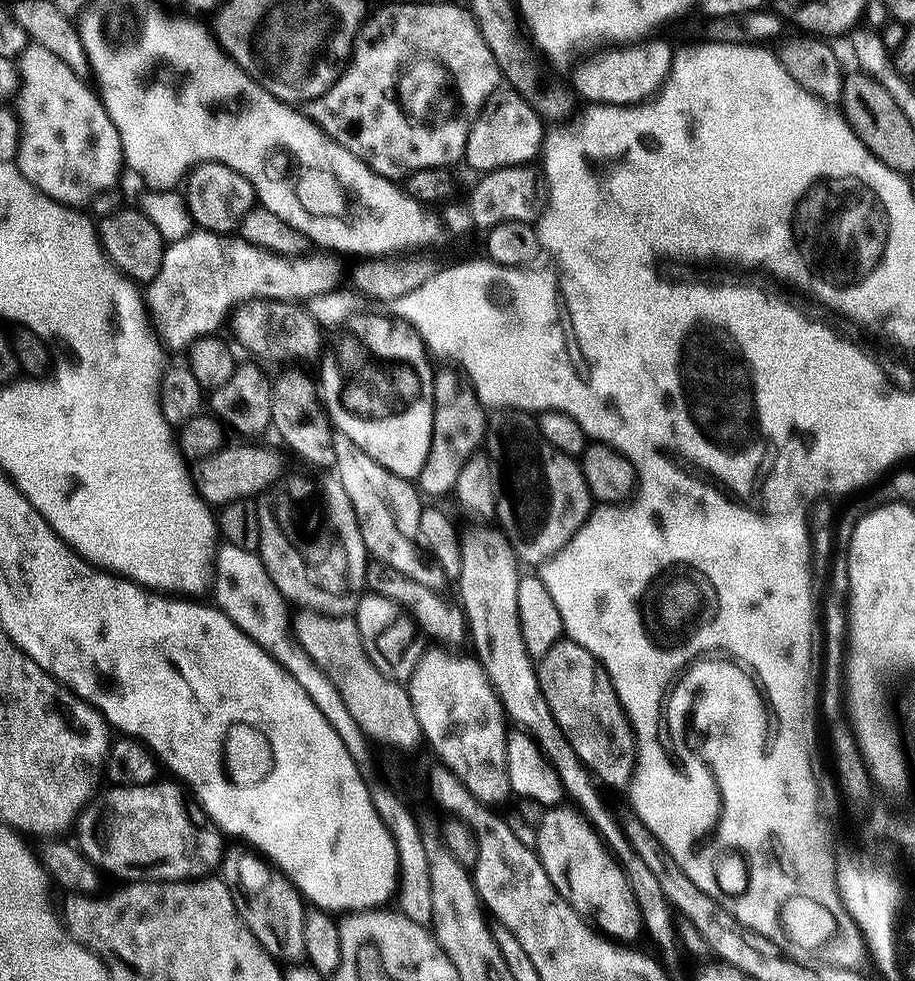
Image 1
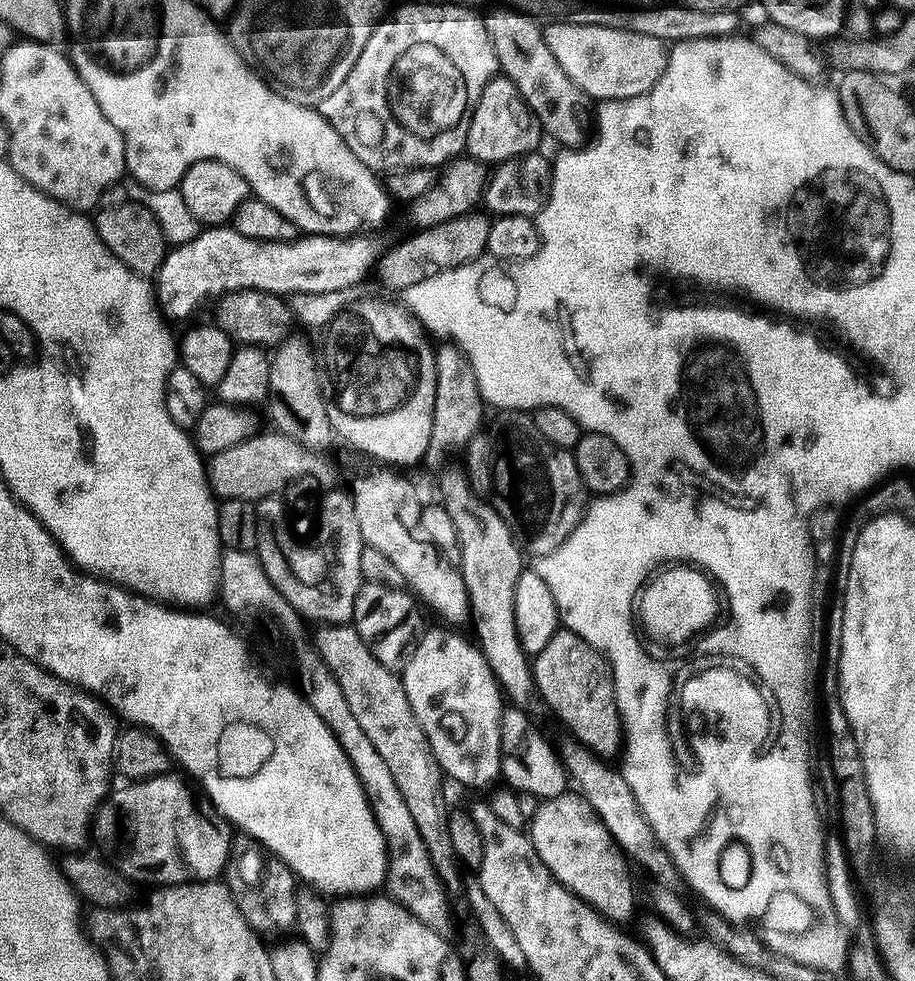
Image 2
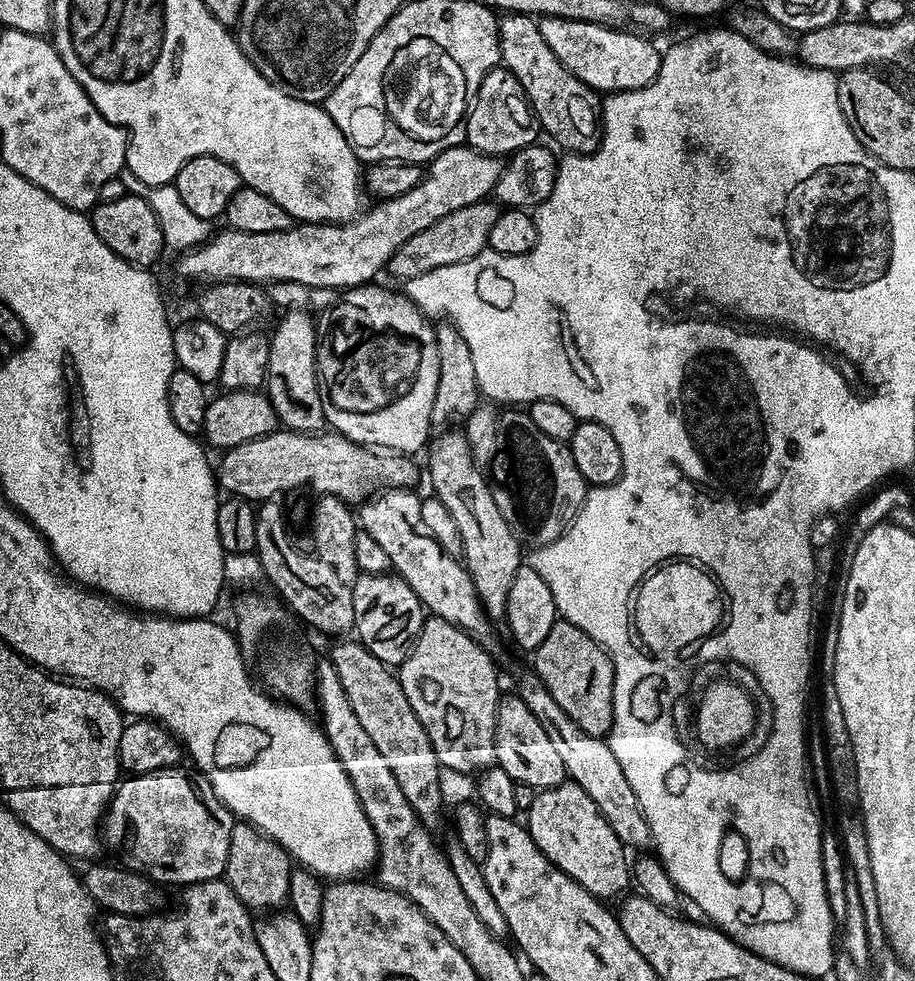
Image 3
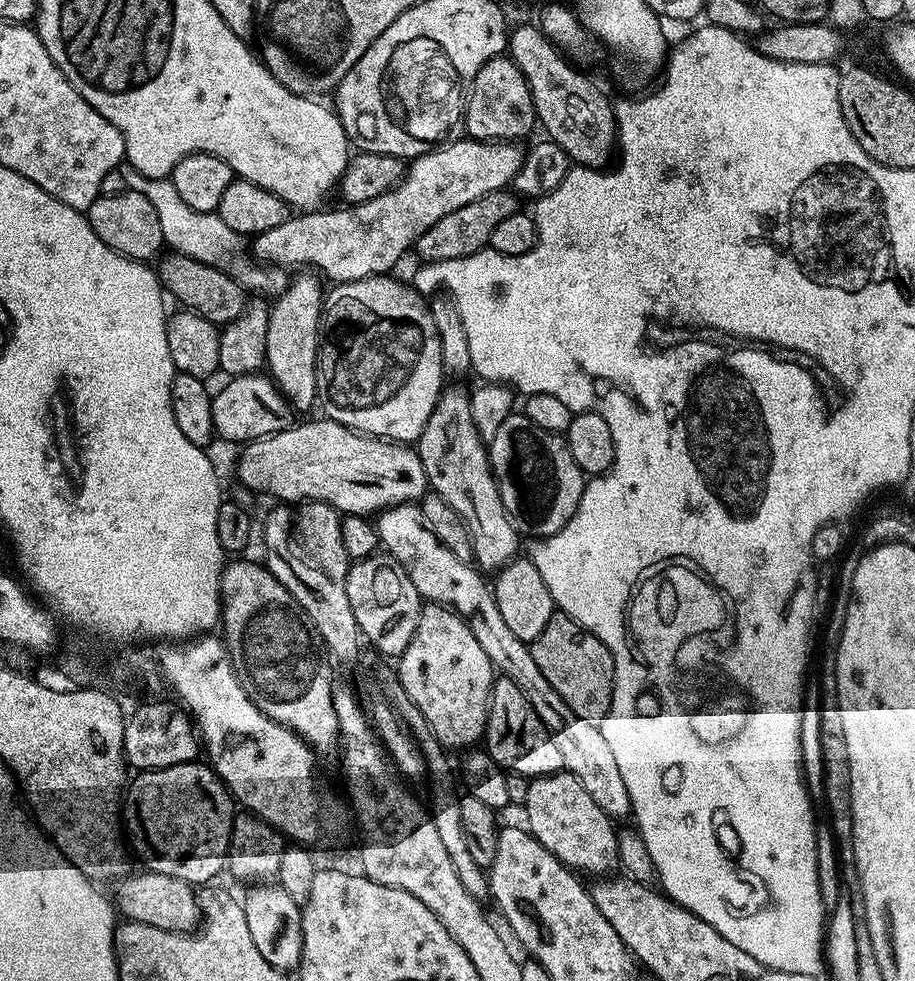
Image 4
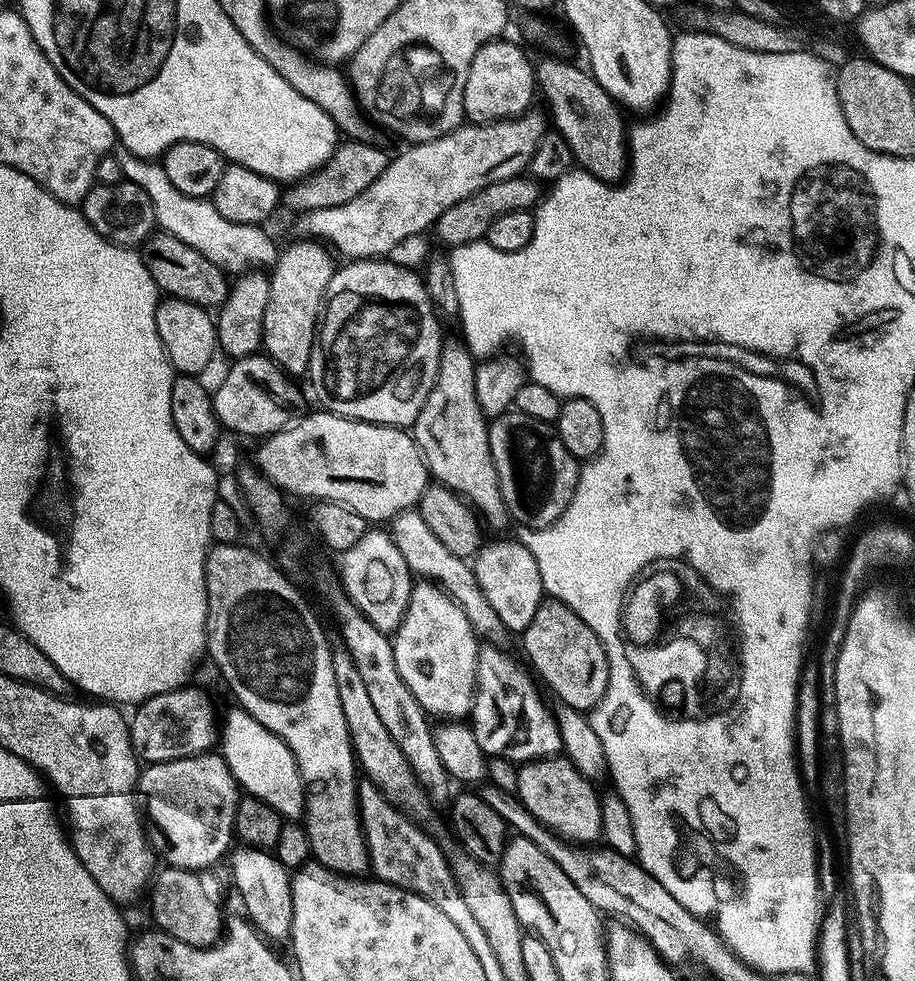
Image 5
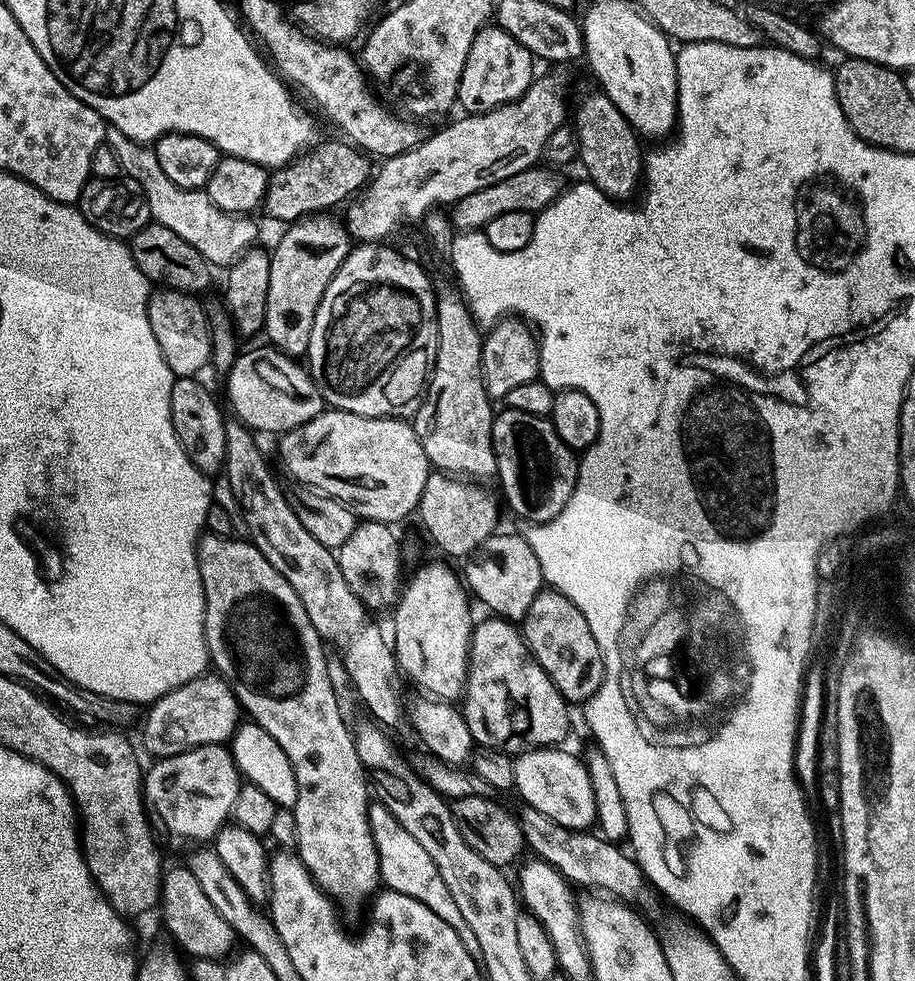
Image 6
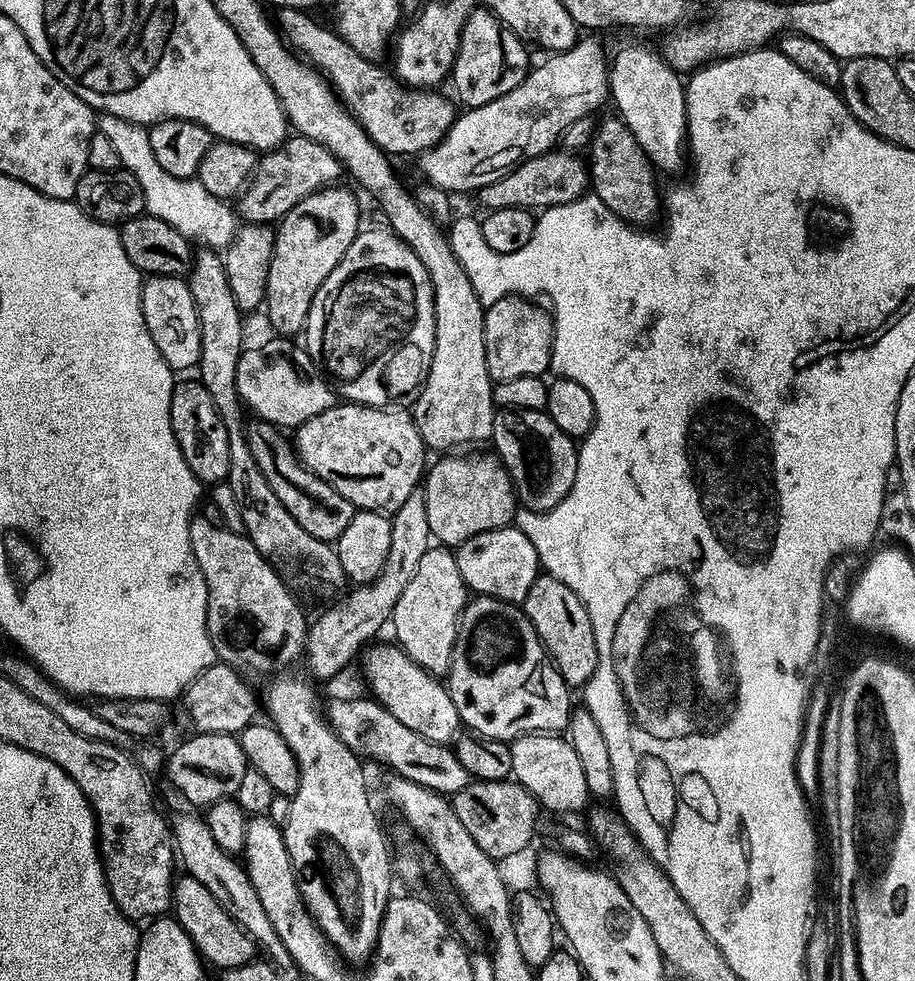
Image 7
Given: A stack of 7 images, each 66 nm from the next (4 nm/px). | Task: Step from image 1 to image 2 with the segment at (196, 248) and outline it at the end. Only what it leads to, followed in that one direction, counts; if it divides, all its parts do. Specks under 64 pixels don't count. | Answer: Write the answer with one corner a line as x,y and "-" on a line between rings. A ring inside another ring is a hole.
208,226
203,230
197,231
193,240
187,240
185,244
177,244
164,257
164,265
154,277
154,295
158,301
158,307
169,321
184,320
191,312
196,312
200,308
200,304
204,304
207,300
215,301
217,298
224,296
225,293
234,291
246,291
248,289
256,289
258,291
273,292
277,294
293,294
296,292
332,292
341,290
348,285
356,285
361,283
364,276
371,273
372,265
375,265
378,259
377,249
372,249
372,244
368,240
360,240
364,238
341,238
338,236
318,236
315,234
304,234
299,238
291,240
286,244
278,242
262,242
261,240
251,240
242,234
238,234
236,229
231,226

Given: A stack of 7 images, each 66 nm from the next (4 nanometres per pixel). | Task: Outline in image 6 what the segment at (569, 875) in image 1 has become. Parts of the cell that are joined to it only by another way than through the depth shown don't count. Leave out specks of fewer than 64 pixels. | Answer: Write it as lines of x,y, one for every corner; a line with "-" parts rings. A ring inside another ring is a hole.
541,746
521,751
513,759
514,792
524,799
527,807
546,814
558,822
558,826
582,832
596,824
594,786
590,786
590,774
583,759
566,749
564,746

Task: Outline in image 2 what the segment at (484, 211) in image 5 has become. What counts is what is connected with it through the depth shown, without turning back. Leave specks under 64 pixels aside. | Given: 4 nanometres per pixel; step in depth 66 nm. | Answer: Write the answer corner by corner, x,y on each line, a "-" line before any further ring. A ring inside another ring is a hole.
473,210
463,216
455,216
433,228
421,227
414,236
408,236
401,244
393,246
389,252
381,251
374,265
374,276
377,276
396,294
403,293
405,288
422,282
430,274
428,264
436,270
457,268
460,264
468,264
472,260
481,259
488,250
490,220
483,211

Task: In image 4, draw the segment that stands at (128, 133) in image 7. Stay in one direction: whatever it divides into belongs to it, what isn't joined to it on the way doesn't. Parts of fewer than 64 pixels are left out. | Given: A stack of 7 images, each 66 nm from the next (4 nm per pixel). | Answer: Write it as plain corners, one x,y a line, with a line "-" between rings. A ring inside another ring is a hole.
125,167
123,173
129,189
142,194
142,198
147,198
150,201
150,206
154,206
154,211
158,213
158,222
162,226
165,245
173,244
171,247
182,253
183,256
223,268
248,292
254,290
256,292
253,293
261,294
270,300
275,300
286,292
290,279
289,271
279,265
262,265
251,260
247,255
245,255
246,257
240,256
242,237
234,230
230,230
230,226
226,226
226,222
222,222
219,214
190,210
190,206
186,206
186,202
182,202
178,190
174,190
171,179
151,180
130,167

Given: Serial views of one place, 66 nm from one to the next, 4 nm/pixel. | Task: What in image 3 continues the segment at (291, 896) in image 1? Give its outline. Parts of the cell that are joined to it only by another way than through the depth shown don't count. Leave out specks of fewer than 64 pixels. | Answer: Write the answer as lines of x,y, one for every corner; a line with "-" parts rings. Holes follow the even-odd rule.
247,822
233,823
226,881
233,894
253,913
268,914
285,907
294,861
283,846

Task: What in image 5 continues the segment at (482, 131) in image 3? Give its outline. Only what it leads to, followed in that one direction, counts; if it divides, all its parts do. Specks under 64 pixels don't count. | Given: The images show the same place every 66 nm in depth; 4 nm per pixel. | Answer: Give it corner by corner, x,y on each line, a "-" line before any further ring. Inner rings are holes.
497,38
490,41
478,54
474,62
470,62
470,70
464,87
464,115
473,124
491,124
494,120
507,120
524,115
533,107
532,95
536,96
538,85
533,61
516,44
511,44
508,38

